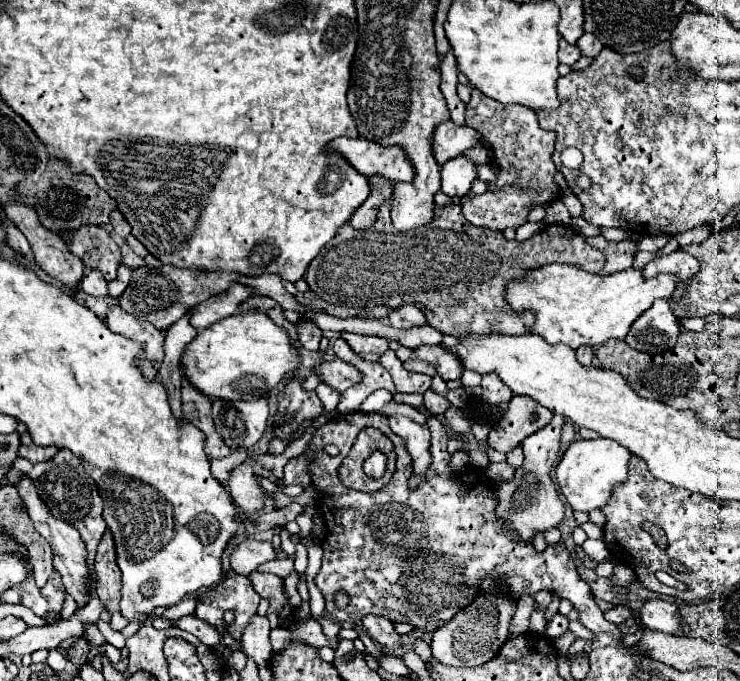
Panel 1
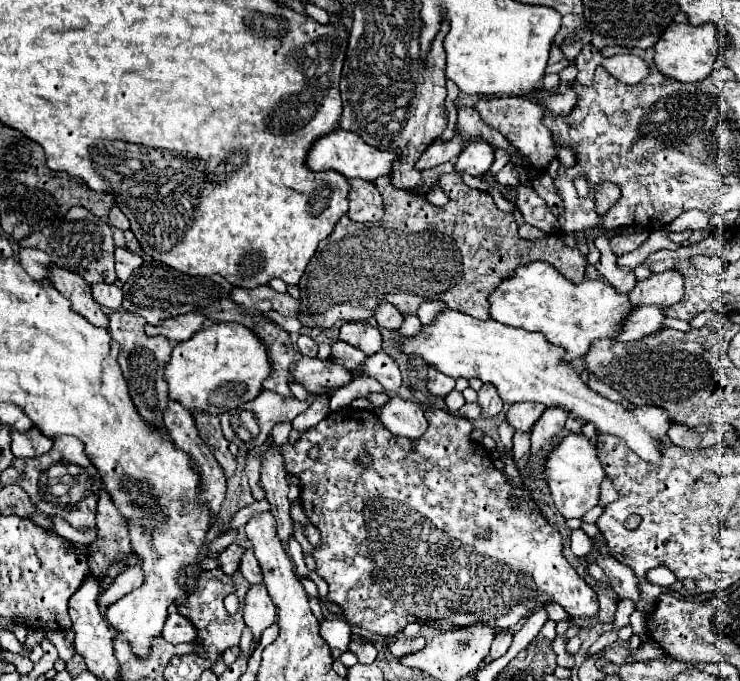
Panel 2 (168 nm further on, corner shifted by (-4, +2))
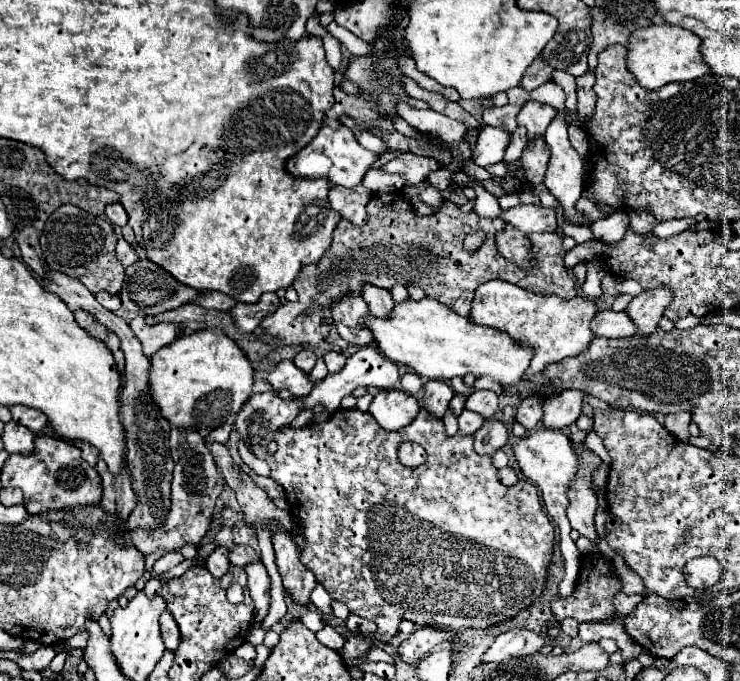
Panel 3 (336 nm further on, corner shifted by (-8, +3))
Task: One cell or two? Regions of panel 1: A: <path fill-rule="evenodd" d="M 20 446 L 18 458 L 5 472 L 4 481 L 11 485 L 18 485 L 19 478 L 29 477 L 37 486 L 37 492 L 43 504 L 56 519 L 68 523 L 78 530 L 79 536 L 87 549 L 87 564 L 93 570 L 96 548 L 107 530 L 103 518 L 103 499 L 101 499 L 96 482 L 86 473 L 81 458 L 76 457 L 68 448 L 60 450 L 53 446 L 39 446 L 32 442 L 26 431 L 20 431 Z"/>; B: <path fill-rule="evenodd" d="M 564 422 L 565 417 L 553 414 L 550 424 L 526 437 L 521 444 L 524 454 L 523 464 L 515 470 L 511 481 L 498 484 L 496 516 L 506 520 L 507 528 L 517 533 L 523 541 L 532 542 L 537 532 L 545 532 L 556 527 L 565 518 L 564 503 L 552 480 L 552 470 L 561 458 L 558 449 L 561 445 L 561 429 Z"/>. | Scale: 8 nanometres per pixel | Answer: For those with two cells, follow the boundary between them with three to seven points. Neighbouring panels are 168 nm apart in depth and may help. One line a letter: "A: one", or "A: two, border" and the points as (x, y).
A: two, border (58, 450), (49, 459), (40, 462), (32, 462), (22, 457), (18, 458)
B: one

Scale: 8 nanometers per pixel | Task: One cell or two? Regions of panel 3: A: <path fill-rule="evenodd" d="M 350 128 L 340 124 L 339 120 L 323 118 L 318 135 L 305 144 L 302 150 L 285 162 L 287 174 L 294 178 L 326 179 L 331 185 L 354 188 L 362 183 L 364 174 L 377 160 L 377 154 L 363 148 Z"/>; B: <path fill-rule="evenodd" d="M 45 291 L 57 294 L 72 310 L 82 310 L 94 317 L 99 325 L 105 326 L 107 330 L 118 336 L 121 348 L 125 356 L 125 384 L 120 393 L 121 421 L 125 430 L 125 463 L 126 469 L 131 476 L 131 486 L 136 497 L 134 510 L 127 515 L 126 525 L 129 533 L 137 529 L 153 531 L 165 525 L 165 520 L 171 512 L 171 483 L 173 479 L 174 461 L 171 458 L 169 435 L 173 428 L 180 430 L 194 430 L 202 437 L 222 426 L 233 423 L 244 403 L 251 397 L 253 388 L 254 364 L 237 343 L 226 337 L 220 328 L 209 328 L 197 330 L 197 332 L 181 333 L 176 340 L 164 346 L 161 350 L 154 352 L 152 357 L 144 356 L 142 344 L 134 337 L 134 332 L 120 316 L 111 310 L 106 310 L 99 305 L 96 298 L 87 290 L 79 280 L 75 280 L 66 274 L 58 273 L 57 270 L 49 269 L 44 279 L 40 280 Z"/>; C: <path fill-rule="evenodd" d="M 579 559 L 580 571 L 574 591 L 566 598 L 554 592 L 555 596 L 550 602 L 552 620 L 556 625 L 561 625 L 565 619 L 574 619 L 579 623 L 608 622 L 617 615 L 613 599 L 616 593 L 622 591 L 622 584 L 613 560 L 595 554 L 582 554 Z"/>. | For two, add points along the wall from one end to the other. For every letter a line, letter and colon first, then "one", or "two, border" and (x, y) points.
A: one
B: two, border (150, 357), (147, 373), (150, 400), (158, 412), (172, 426)
C: one

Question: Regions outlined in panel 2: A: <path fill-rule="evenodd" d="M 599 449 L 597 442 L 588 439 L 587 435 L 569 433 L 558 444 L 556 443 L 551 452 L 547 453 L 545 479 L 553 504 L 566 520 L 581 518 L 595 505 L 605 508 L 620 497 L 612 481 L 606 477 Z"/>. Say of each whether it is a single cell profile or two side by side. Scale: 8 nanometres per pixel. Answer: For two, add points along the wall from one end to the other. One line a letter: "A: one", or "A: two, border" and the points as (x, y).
A: two, border (605, 476), (601, 481), (597, 504)

